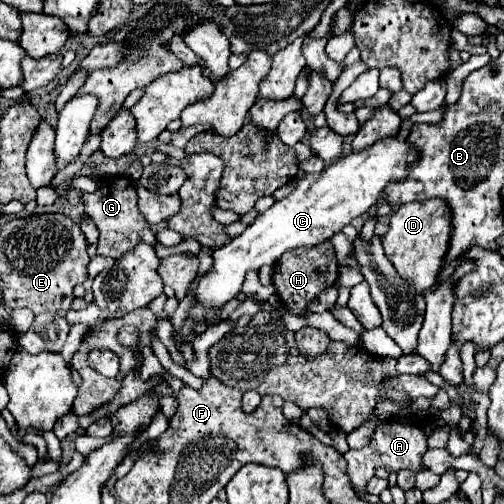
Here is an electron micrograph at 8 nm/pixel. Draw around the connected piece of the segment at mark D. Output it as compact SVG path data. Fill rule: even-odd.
M441 198L403 204L397 212L391 214L389 230L385 236L381 236L387 258L391 260L399 276L403 276L403 280L411 280L411 286L417 294L427 292L427 288L435 284L443 256L449 248L447 236L451 234L451 214L447 210L449 208Z

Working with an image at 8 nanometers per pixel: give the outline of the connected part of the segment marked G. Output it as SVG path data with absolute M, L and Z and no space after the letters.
M105 176L101 178L103 186L99 186L95 192L83 192L81 194L81 202L83 202L83 212L81 212L81 218L85 220L91 220L95 222L97 230L99 230L99 244L97 244L97 254L99 256L111 256L111 258L119 258L127 252L131 252L131 248L135 248L137 244L141 242L147 242L155 248L155 254L163 260L165 256L169 254L177 254L177 252L193 252L197 254L201 244L193 238L185 238L185 244L179 244L179 246L173 246L173 248L165 248L157 242L157 238L153 236L151 228L147 228L147 224L143 222L143 216L141 212L137 210L137 192L135 192L135 186L131 182L131 178L127 176Z

